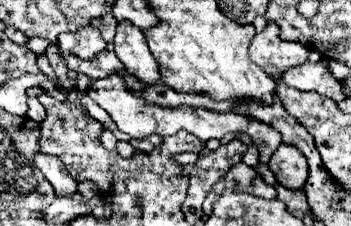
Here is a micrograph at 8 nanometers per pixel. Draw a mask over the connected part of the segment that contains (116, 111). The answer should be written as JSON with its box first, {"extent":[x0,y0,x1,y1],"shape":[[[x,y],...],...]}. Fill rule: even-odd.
{"extent":[87,74,281,162],"shape":[[[113,74],[109,78],[103,80],[93,80],[87,88],[89,96],[93,90],[93,100],[99,102],[103,106],[103,110],[111,116],[111,120],[117,124],[117,128],[125,134],[129,134],[131,138],[147,138],[151,134],[159,134],[159,136],[171,136],[179,130],[187,130],[191,134],[195,134],[199,140],[207,142],[211,138],[221,140],[227,132],[243,132],[247,136],[251,136],[253,144],[259,150],[259,156],[263,162],[267,162],[271,158],[271,152],[281,144],[281,134],[275,128],[269,128],[269,124],[259,122],[251,116],[239,116],[233,112],[227,114],[219,114],[219,112],[211,112],[211,110],[203,110],[203,108],[191,108],[191,106],[181,106],[181,108],[159,108],[155,104],[149,104],[137,96],[131,96],[129,90],[115,90],[115,88],[127,88],[123,78]],[[93,88],[107,88],[107,90],[93,90]]]}

